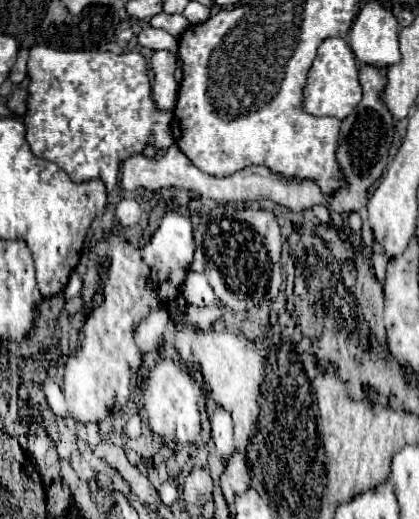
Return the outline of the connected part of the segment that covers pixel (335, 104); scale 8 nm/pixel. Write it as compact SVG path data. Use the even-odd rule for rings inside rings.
M327 38L317 50L317 58L309 70L309 80L305 88L305 108L315 116L347 118L347 114L361 102L359 66L357 60L343 38Z

